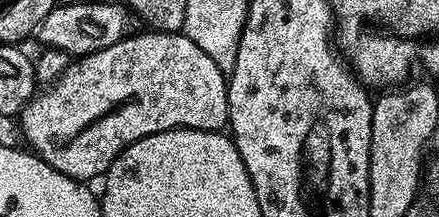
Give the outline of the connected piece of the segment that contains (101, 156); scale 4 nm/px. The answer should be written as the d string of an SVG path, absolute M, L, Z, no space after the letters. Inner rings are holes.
M143 30L141 33L135 33L126 39L116 41L116 45L108 45L108 49L100 49L91 55L83 55L75 58L68 65L68 69L58 80L49 84L45 89L39 90L34 98L22 108L20 112L20 126L22 129L23 140L28 144L29 150L33 154L38 155L48 165L52 165L52 169L56 169L60 173L64 173L68 177L79 181L91 181L97 177L105 176L108 168L116 161L116 157L128 145L132 145L136 141L140 141L149 135L156 133L164 133L165 131L175 131L177 127L187 127L188 129L200 129L201 131L222 131L230 122L230 110L228 109L228 93L226 85L227 76L217 63L212 61L210 57L196 42L189 39L183 33L175 33L172 31L151 31Z

